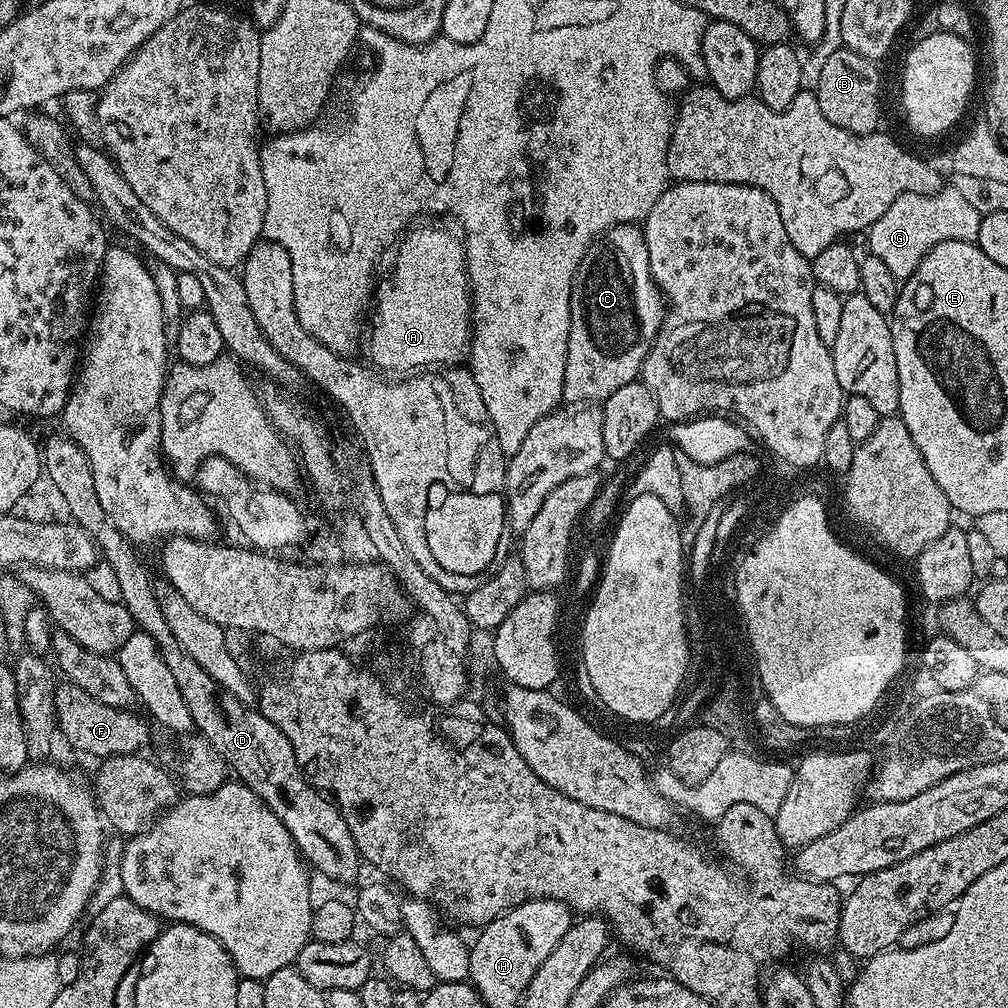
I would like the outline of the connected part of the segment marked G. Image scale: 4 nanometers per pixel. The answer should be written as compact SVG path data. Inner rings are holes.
M945 185L930 195L907 192L890 204L878 221L868 229L869 253L885 263L886 268L903 282L912 276L922 258L938 242L970 241L975 243L983 213L958 188Z

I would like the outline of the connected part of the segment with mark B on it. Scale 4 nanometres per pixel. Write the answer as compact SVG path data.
M843 46L837 49L825 58L816 76L814 91L818 106L822 106L822 114L826 114L834 126L842 126L842 130L850 130L859 136L869 136L881 127L880 72L876 69L879 67L862 58L862 54L854 54L854 50Z

